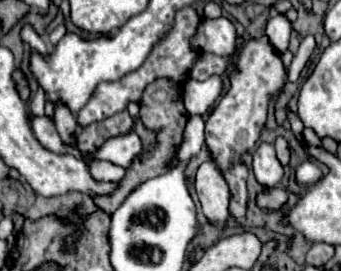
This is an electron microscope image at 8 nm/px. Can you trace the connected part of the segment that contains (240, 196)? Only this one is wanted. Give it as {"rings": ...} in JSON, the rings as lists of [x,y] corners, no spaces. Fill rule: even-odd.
{"rings":[[[266,37],[262,39],[248,39],[242,41],[238,39],[240,47],[240,59],[238,59],[238,69],[230,77],[230,89],[228,93],[220,99],[216,109],[206,121],[206,147],[210,151],[212,163],[220,169],[228,189],[230,189],[230,215],[236,219],[236,223],[244,225],[246,221],[246,177],[248,177],[248,167],[242,161],[242,155],[246,151],[252,151],[260,131],[266,123],[268,115],[268,101],[272,93],[278,93],[284,83],[286,83],[286,71],[280,61],[280,55],[276,49],[268,43]]]}

